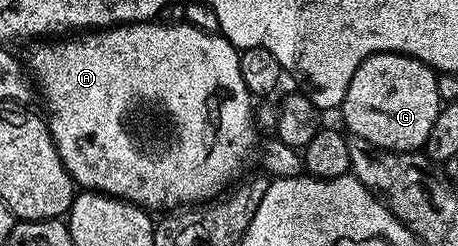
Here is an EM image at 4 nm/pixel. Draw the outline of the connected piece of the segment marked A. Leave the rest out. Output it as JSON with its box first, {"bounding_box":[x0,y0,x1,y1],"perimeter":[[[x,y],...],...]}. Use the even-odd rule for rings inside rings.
{"bounding_box":[26,21,258,213],"perimeter":[[[145,21],[122,23],[115,27],[80,33],[75,37],[60,37],[55,41],[40,41],[33,47],[36,48],[26,58],[26,67],[34,80],[39,98],[40,95],[44,98],[44,107],[48,110],[48,132],[52,134],[52,140],[58,149],[58,157],[77,188],[98,191],[101,195],[113,195],[115,199],[137,203],[139,207],[157,213],[163,207],[180,209],[185,205],[206,204],[223,196],[241,178],[240,170],[252,155],[258,127],[254,122],[254,106],[252,107],[254,96],[246,89],[246,81],[242,81],[240,51],[223,35],[194,29],[185,22]]]}

